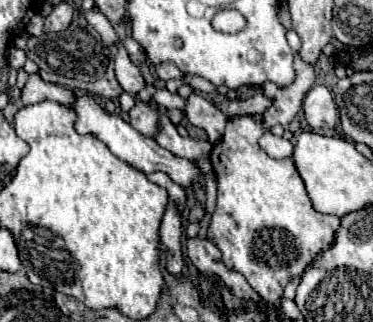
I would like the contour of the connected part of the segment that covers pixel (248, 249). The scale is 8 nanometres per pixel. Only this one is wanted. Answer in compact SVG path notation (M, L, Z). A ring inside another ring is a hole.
M290 30L286 36L288 44L296 52L294 62L298 64L298 76L294 84L286 88L274 86L270 82L264 84L262 90L274 100L272 106L262 114L264 124L256 124L250 116L228 120L222 140L212 148L210 154L218 182L218 198L208 236L222 252L222 262L230 270L240 272L266 302L276 302L278 286L284 288L294 276L302 276L312 260L334 242L336 230L340 228L338 216L322 214L312 208L304 182L296 172L294 160L274 160L258 146L258 138L266 128L294 120L294 116L300 112L306 92L314 84L314 68L298 56L298 34Z

